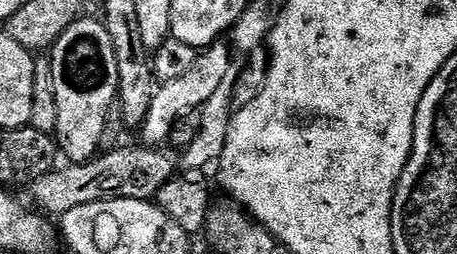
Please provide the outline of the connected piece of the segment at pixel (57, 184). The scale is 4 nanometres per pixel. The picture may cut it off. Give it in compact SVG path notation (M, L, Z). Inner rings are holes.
M117 148L110 153L99 153L85 164L66 164L55 169L53 174L31 182L28 193L43 215L61 216L84 204L96 201L108 201L110 198L124 200L153 199L164 188L164 184L175 173L174 166L166 159L165 149L139 148L140 150L124 150Z

